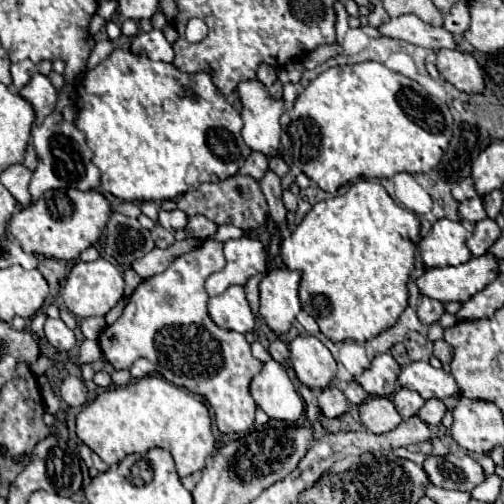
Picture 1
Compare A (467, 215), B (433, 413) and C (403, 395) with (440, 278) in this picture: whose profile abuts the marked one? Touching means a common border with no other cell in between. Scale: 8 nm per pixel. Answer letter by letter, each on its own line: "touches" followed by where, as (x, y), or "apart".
A: apart
B: apart
C: apart

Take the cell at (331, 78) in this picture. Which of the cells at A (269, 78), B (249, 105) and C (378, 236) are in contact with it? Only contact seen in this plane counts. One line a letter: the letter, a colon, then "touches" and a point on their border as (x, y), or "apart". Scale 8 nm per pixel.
A: apart
B: touches (279, 141)
C: touches (365, 178)

